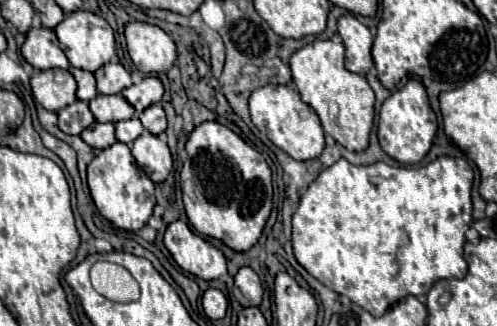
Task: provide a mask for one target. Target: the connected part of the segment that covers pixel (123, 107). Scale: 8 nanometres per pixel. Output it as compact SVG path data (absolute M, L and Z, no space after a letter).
M98 96L90 102L90 110L98 122L122 122L134 118L134 108L122 96Z

